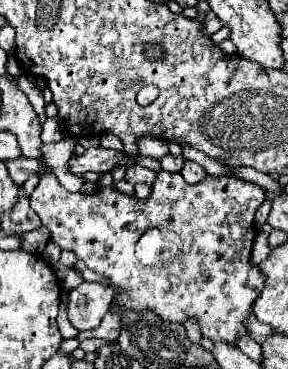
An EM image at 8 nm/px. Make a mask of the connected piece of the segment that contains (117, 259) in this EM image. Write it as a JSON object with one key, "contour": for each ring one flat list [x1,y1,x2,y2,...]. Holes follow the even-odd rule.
{"contour":[[160,170,158,172,158,178,156,182,152,184,152,192,146,200,140,200,136,196,128,196,128,194,122,194,110,186,104,186,104,188,98,188,96,192,92,194,82,194,82,192,68,192,62,188,62,184,58,182,58,178,54,174,48,174,48,176,42,176,38,186,32,190,30,194,30,206,32,210,40,216,42,224,50,230,50,236,52,236,52,242,56,242,60,248,64,250,70,250,70,252,76,252,78,260,82,260,90,270,94,270,96,274,104,276,108,280,108,284,112,288,116,288,116,294,114,294,114,308,102,318,102,324,98,328,94,328,92,332,82,332,78,334,78,340,84,340,84,338,106,338,106,340,114,340,120,336,120,330,122,330,122,310,132,310,132,312,148,312,152,310,156,316,160,316,162,320,170,320,172,324,186,324,188,318,194,318,200,326,200,332,204,338,210,338,214,344,218,342,224,342,224,344,236,344,240,336,246,336,248,334,248,328,246,328,246,322,250,312,252,312,252,304,254,300,260,296,260,292,264,290,264,284,266,284,266,274,256,266,252,264,252,244,254,244,254,236,256,236,256,228,254,228,254,212,258,210,258,206,264,202,266,194,262,192,262,188,258,188,258,184,252,184,252,182,246,182,246,180,240,180,236,176,206,176,206,180,202,180,202,184,186,184,182,180,182,174,180,172,166,172,166,170],[150,232,150,246,140,246,140,240,142,236]]}

